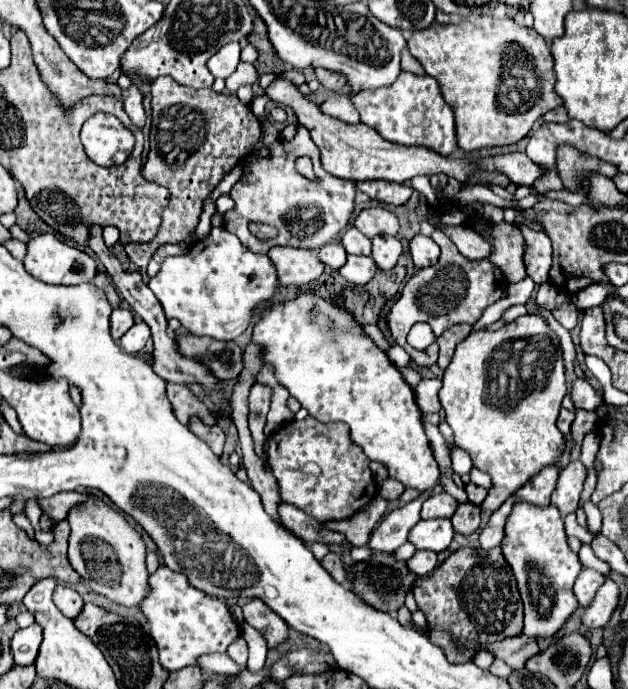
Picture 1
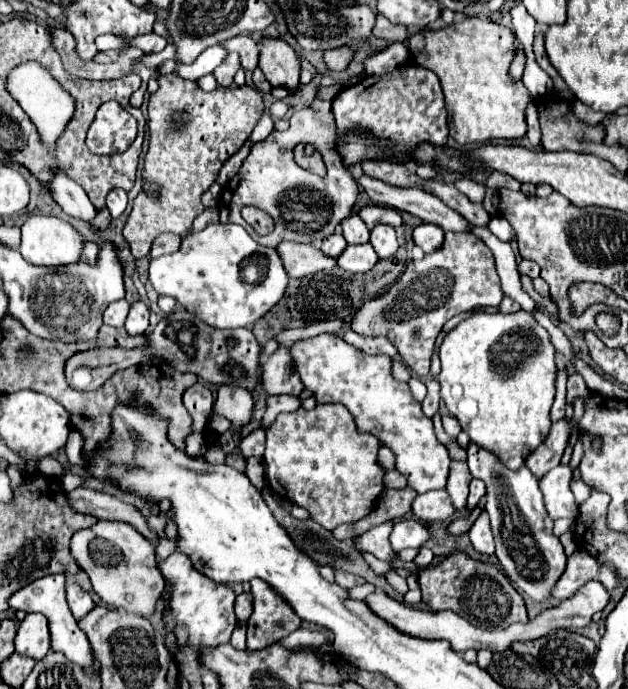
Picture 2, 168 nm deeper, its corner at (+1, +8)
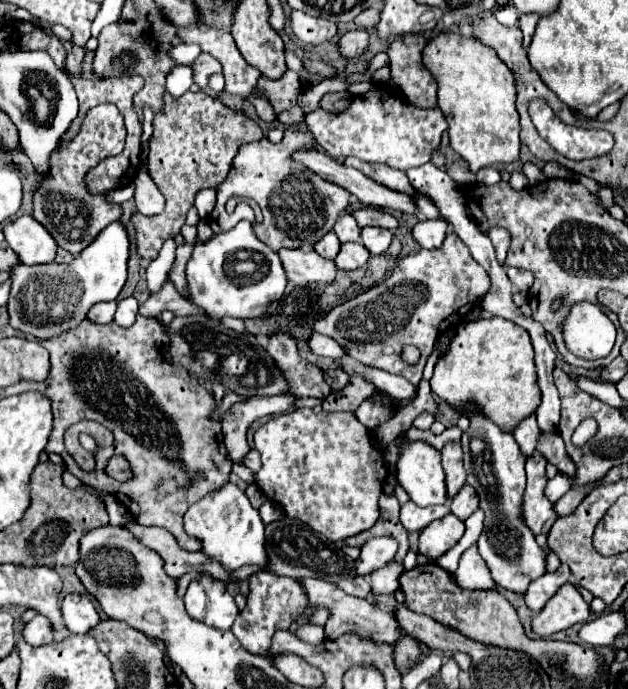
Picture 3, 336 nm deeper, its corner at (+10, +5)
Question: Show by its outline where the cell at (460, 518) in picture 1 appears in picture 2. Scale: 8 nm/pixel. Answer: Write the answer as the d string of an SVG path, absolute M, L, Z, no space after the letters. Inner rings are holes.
M451 461L447 493L449 493L449 497L451 497L457 511L465 511L465 501L467 501L471 479L473 477L471 477L465 461Z

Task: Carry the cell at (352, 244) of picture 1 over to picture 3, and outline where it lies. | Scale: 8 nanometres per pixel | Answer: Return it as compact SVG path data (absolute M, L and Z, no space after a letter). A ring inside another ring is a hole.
M352 214L340 216L340 220L334 226L334 232L342 244L344 242L360 242L360 228L358 228Z

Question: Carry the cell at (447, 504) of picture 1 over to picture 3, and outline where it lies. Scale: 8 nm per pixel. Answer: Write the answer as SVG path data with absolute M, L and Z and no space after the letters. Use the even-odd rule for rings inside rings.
M406 502L400 508L400 522L408 532L422 532L430 522L444 518L446 514L450 514L450 508L446 504L442 506L426 506L420 508L414 502Z

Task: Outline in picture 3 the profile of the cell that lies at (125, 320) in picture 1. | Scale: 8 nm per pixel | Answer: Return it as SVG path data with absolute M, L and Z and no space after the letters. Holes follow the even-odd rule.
M102 302L90 308L88 320L96 324L110 324L114 320L114 312L116 312L116 302Z

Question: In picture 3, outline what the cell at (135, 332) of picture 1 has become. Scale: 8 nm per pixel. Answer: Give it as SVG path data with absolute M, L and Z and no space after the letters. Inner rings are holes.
M126 298L122 302L118 302L118 310L116 310L116 316L114 316L114 322L122 328L130 328L130 324L134 324L138 316L138 302L136 298Z

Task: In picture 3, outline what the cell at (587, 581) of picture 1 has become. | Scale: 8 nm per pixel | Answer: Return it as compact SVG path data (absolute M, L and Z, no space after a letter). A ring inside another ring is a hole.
M560 564L556 572L548 572L540 576L538 580L530 582L528 592L526 592L526 604L528 608L536 614L544 608L544 604L558 592L562 584L566 584L572 578L572 570L568 564Z

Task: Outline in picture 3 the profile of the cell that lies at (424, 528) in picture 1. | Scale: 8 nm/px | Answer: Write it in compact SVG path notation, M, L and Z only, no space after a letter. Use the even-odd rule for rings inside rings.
M392 536L372 538L362 546L362 554L356 560L358 574L370 574L382 566L386 566L398 550L398 540Z

